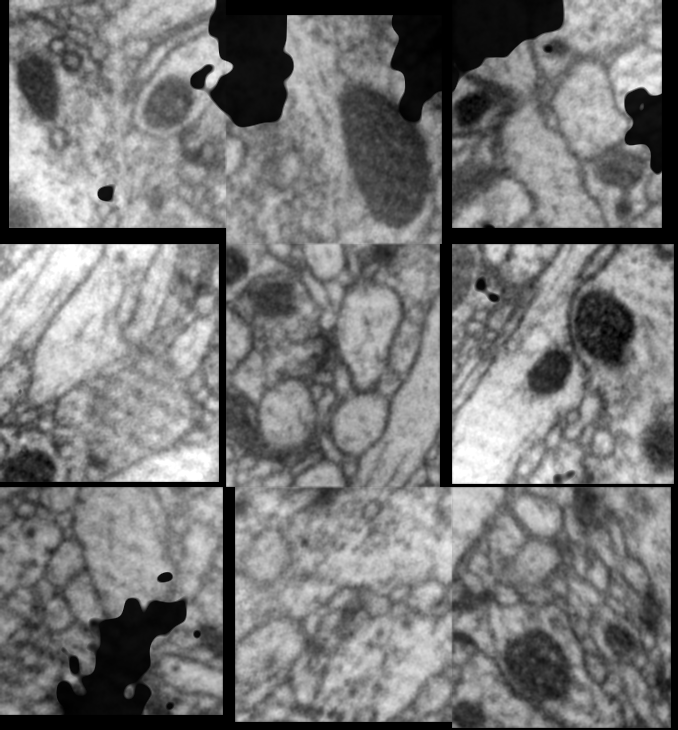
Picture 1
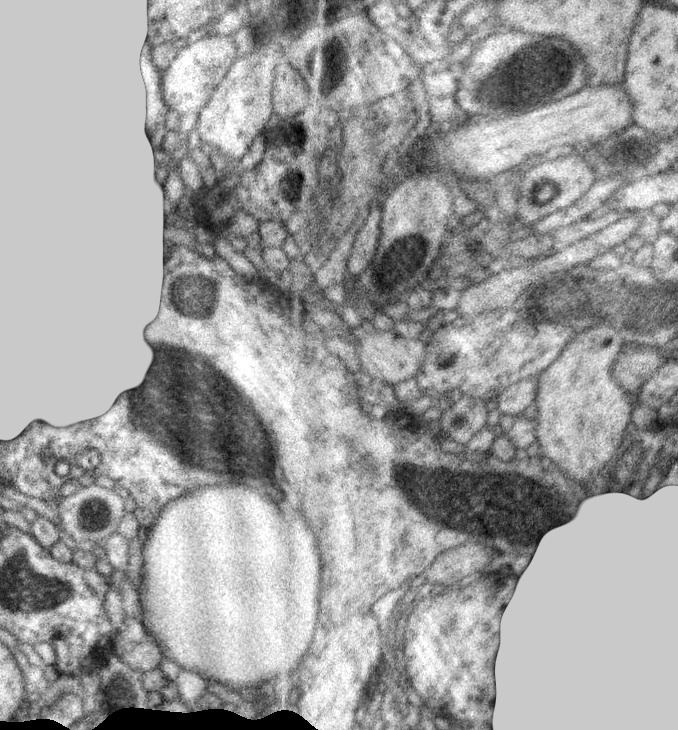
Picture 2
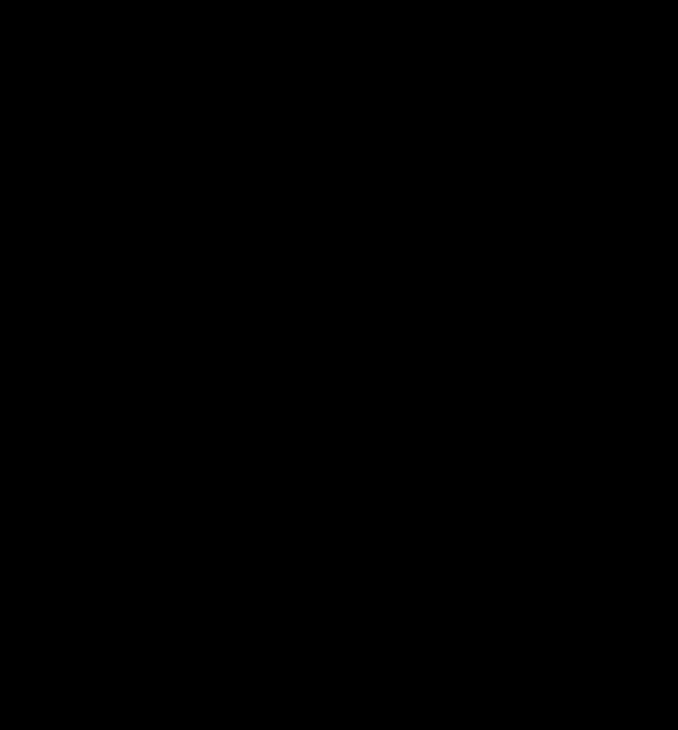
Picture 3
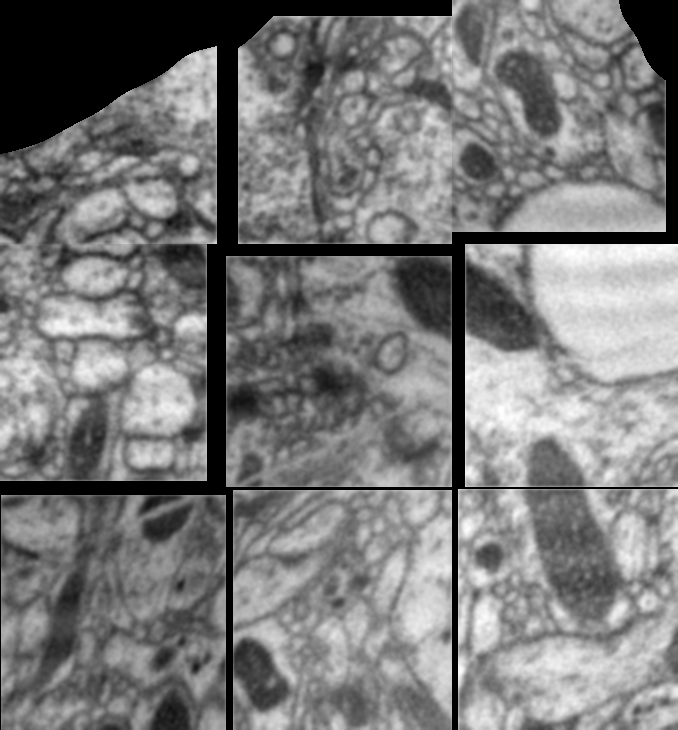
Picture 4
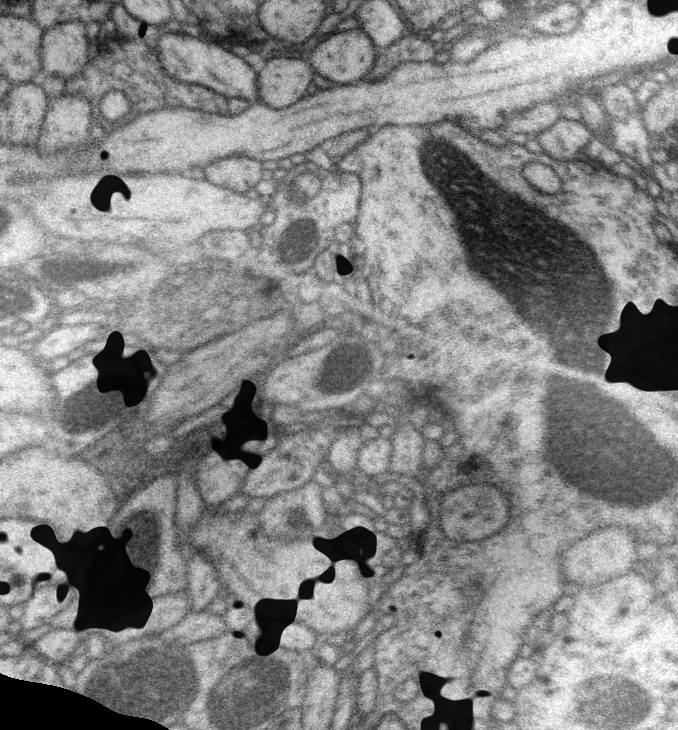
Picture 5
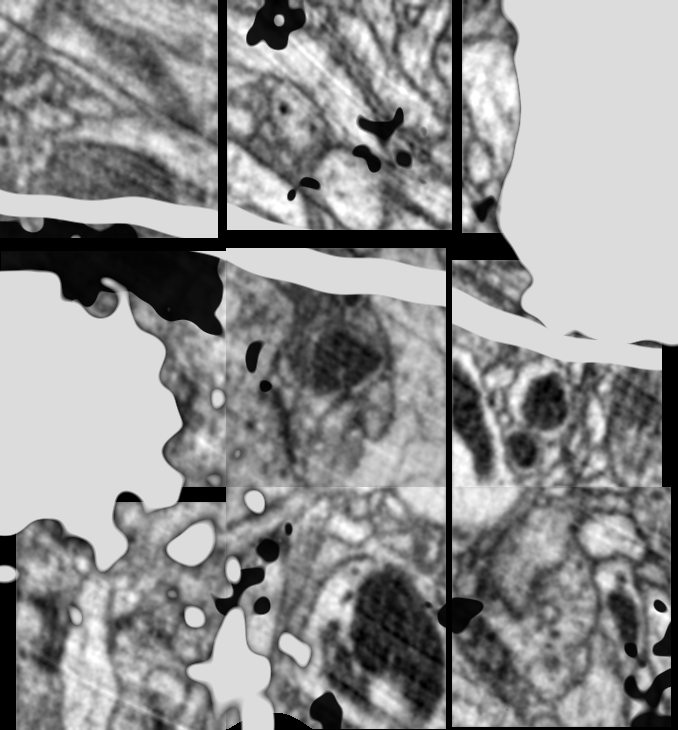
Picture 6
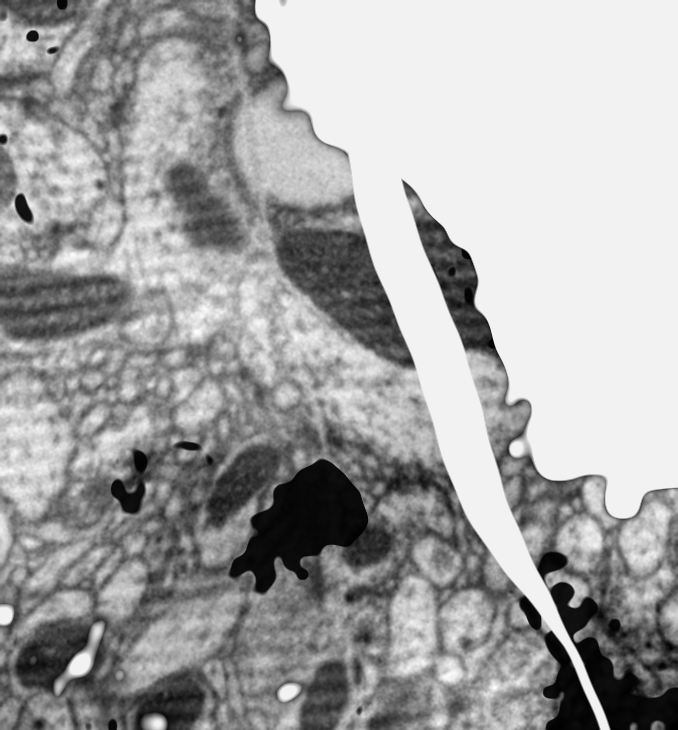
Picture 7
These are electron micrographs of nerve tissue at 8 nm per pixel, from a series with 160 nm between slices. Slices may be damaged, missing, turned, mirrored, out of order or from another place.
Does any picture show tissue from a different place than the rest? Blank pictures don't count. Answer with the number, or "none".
6

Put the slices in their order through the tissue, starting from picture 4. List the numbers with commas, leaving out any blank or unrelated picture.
4, 2, 7, 5, 1

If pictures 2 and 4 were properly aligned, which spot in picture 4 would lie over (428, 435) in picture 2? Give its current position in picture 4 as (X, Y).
(499, 516)

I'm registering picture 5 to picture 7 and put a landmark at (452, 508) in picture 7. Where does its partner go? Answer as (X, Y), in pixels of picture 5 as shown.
(332, 174)

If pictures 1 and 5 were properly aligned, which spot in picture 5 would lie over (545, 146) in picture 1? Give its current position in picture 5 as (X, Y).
(128, 474)

